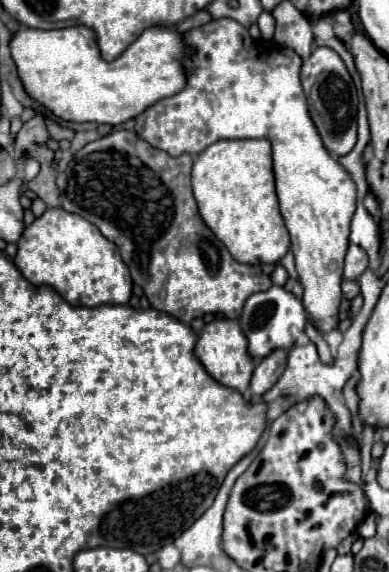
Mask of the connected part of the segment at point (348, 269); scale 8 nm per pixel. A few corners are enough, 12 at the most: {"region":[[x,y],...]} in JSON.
{"region":[[351,243],[343,277],[355,281],[367,269],[367,253]]}

